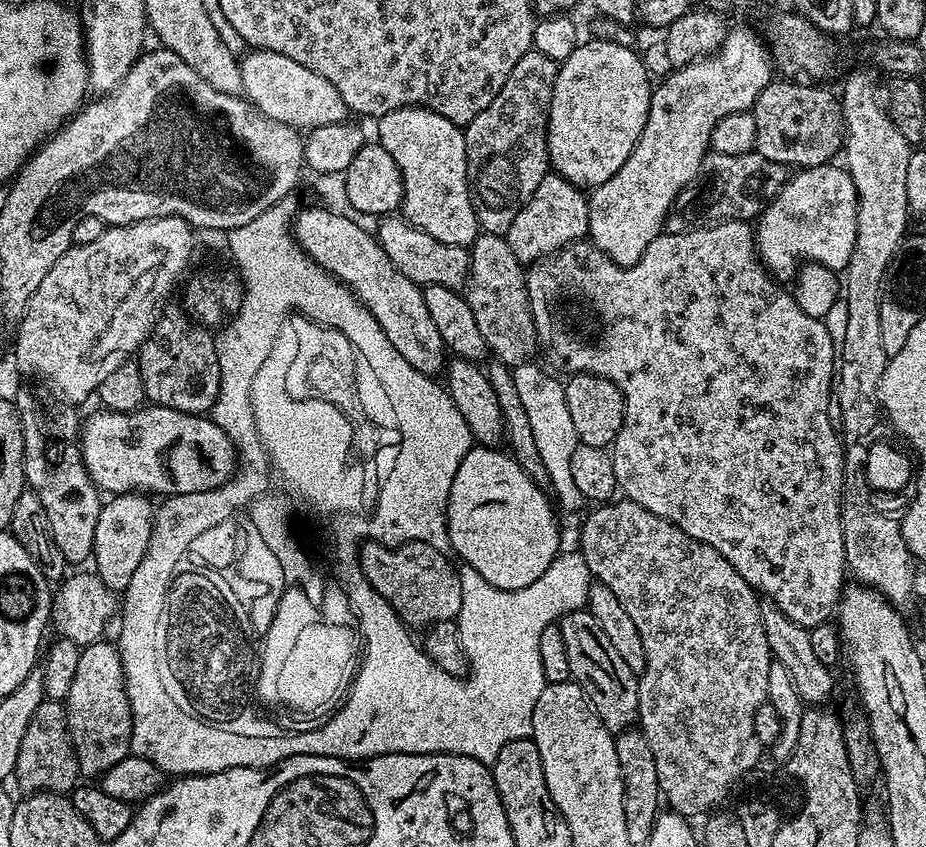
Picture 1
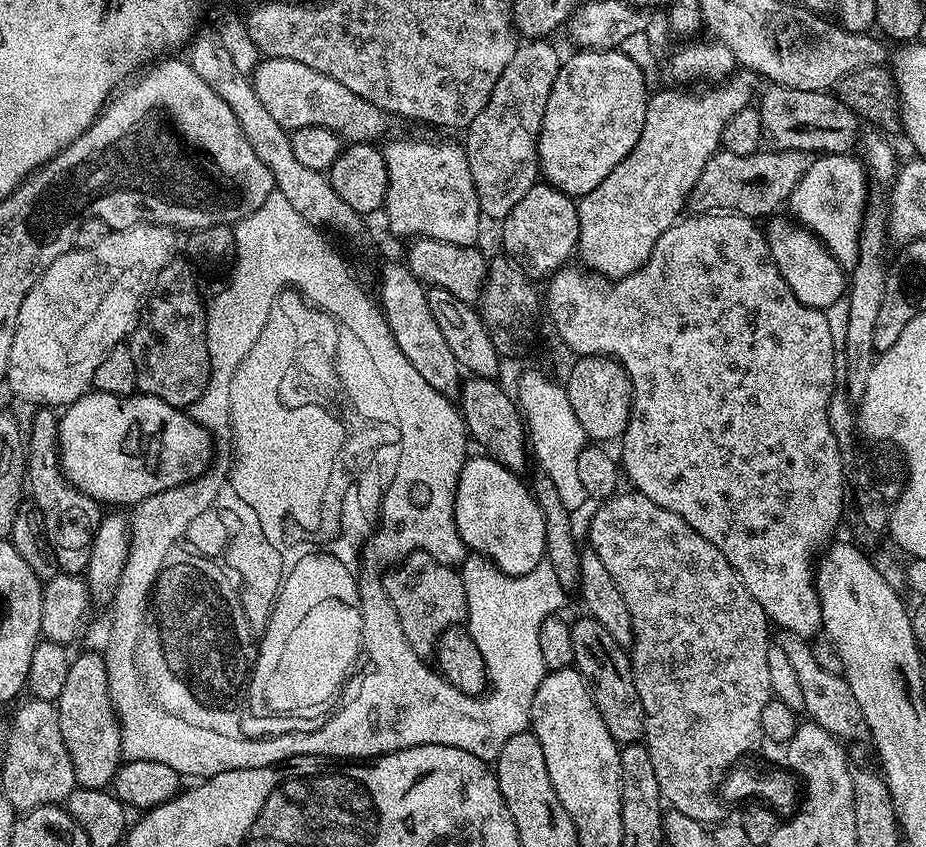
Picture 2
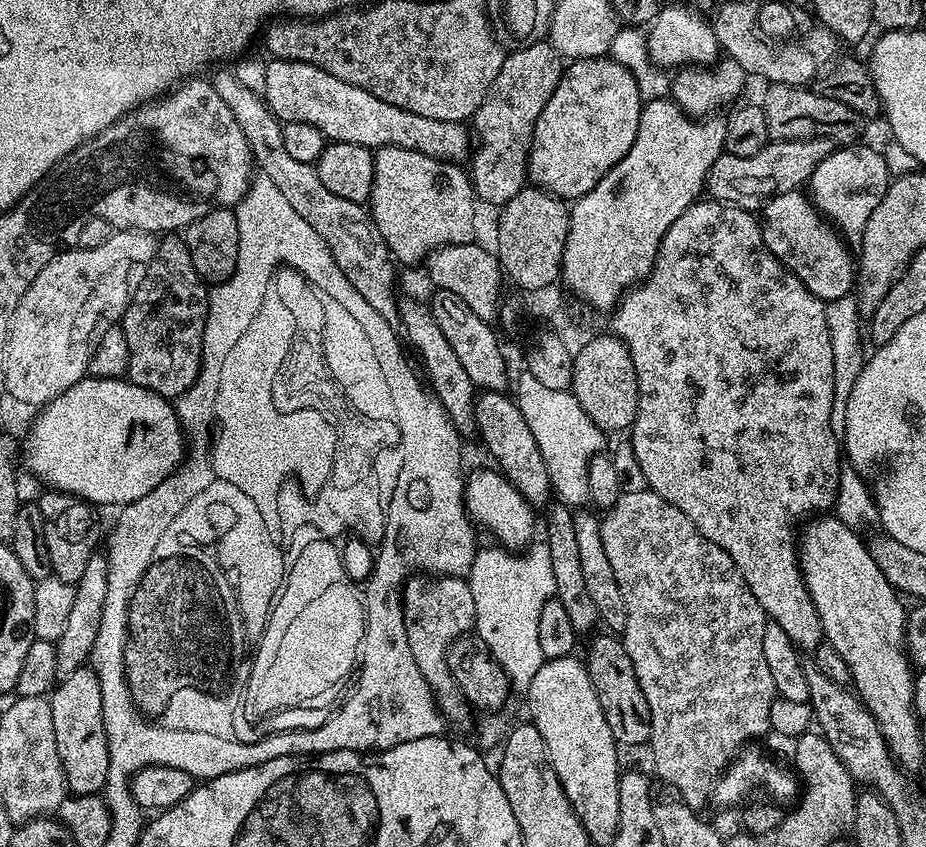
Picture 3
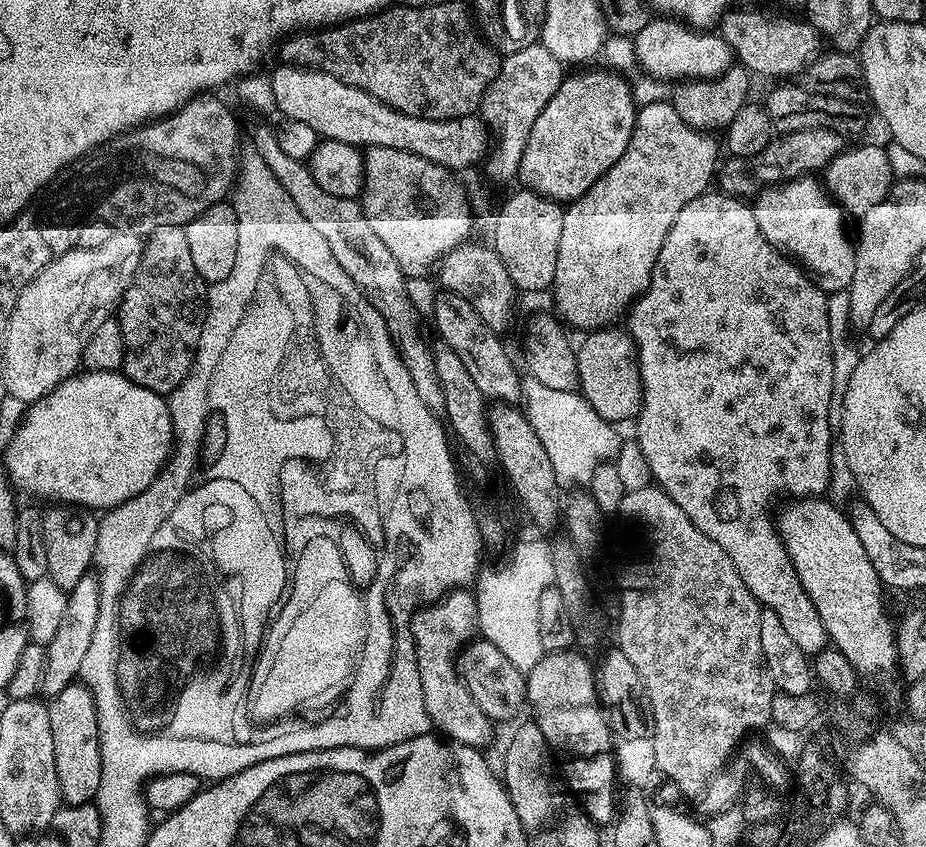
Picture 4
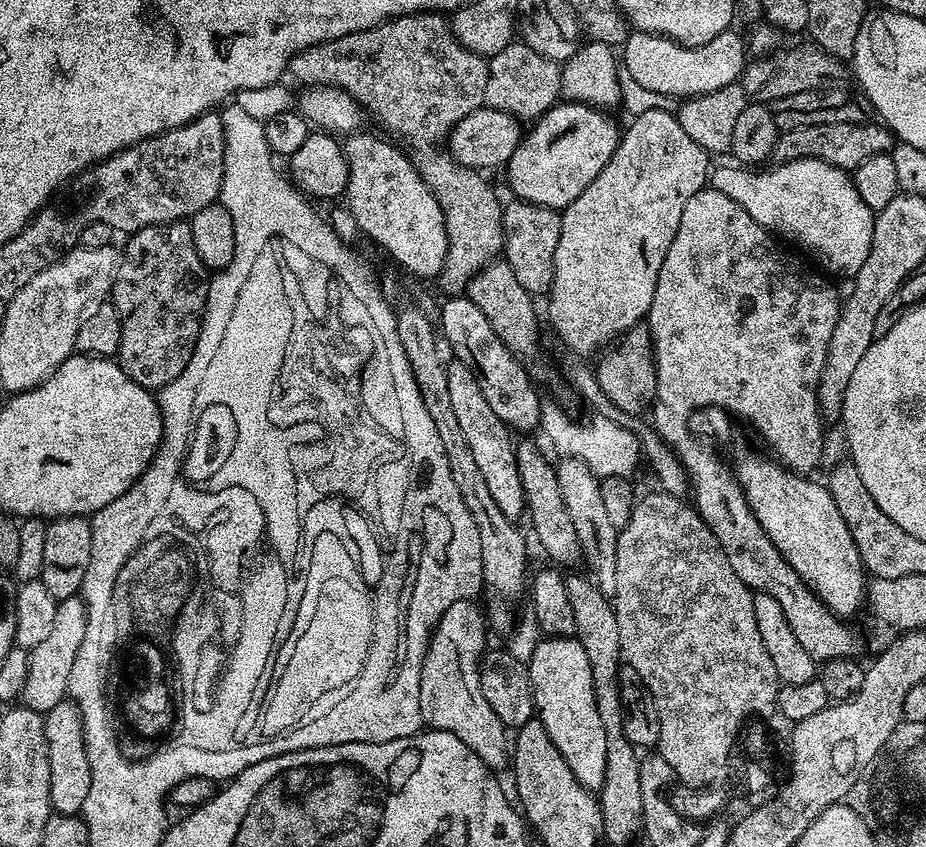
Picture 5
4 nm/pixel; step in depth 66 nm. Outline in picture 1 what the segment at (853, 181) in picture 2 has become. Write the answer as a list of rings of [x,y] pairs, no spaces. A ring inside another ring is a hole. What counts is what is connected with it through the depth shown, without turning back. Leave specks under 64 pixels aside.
[[[836,162],[799,169],[788,185],[766,205],[754,224],[756,251],[764,267],[780,282],[791,281],[802,262],[843,273],[850,262],[850,254],[854,254],[857,234],[856,187],[847,167]]]

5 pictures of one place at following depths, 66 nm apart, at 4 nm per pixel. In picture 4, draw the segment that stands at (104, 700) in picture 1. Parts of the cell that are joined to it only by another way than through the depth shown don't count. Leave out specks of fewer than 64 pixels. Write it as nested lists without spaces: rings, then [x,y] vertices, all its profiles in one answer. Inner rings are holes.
[[[74,682],[47,701],[50,730],[54,730],[54,770],[58,770],[60,798],[64,804],[90,804],[102,782],[102,756],[98,716],[92,692]]]

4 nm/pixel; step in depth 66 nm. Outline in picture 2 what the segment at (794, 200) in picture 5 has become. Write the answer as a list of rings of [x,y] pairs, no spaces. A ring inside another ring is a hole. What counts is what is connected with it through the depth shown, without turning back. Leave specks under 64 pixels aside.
[[[772,218],[766,224],[768,252],[772,261],[778,266],[782,278],[786,278],[786,286],[794,290],[794,298],[811,308],[825,310],[834,302],[846,296],[846,272],[830,254],[830,250],[807,229],[791,221],[784,222]]]

